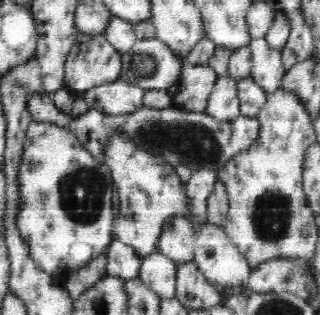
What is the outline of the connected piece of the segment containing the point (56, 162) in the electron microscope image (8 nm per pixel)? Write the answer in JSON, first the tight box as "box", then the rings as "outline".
{"box":[16,120,116,277],"outline":[[[32,120],[28,131],[26,131],[26,137],[24,137],[24,151],[22,151],[18,184],[20,184],[20,198],[22,198],[22,201],[20,201],[20,211],[18,211],[18,217],[16,217],[17,227],[19,228],[20,236],[22,236],[22,242],[28,246],[28,252],[30,252],[32,260],[42,271],[57,277],[63,277],[66,274],[78,271],[86,263],[90,262],[90,259],[98,258],[98,255],[104,253],[107,250],[106,247],[114,240],[113,225],[116,219],[114,219],[113,210],[116,191],[112,176],[110,175],[110,168],[105,163],[96,159],[87,149],[84,149],[82,144],[77,140],[77,137],[74,137],[65,127]]]}

